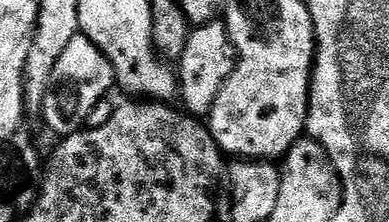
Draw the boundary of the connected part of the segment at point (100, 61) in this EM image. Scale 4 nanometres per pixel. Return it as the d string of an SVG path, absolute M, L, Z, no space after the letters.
M81 32L69 40L61 60L53 67L53 76L49 76L49 88L45 88L45 100L41 118L47 121L47 126L58 136L74 134L84 129L89 112L103 98L108 97L115 86L115 73L109 60Z

